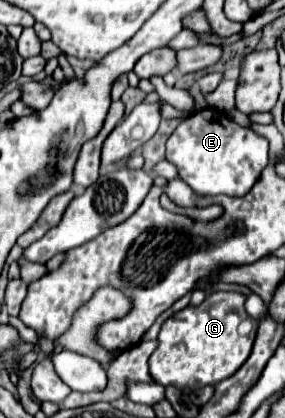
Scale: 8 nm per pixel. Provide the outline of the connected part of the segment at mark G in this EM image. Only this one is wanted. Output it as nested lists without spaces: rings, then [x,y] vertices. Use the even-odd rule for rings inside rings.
[[[213,292],[199,306],[187,306],[161,326],[159,346],[149,358],[149,372],[161,386],[175,386],[183,392],[195,392],[203,386],[215,386],[229,378],[249,356],[257,328],[249,336],[239,336],[237,326],[249,318],[245,312],[245,294]]]

